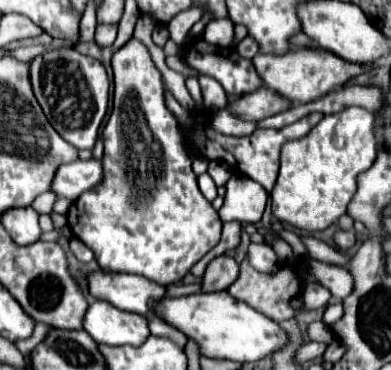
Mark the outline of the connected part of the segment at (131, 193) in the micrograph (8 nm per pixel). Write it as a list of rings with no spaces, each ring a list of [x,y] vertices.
[[[130,38],[112,56],[114,70],[114,108],[108,124],[104,126],[104,170],[106,178],[102,186],[88,190],[68,210],[68,226],[76,238],[80,238],[96,256],[96,262],[104,272],[128,272],[142,274],[154,282],[170,286],[182,280],[190,266],[198,262],[220,238],[222,220],[212,204],[200,194],[196,174],[192,172],[192,150],[182,142],[180,128],[176,128],[174,114],[166,108],[164,78],[150,58],[148,48]]]

